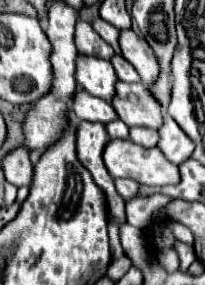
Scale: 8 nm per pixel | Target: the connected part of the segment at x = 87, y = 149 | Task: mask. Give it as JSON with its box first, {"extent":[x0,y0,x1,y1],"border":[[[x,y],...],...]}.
{"extent":[75,122,126,259],"border":[[[79,122],[75,132],[75,152],[79,162],[91,172],[95,184],[107,194],[113,221],[108,224],[110,250],[113,259],[123,256],[119,240],[119,226],[126,221],[125,201],[117,194],[114,179],[103,164],[103,148],[109,140],[101,122]]]}

